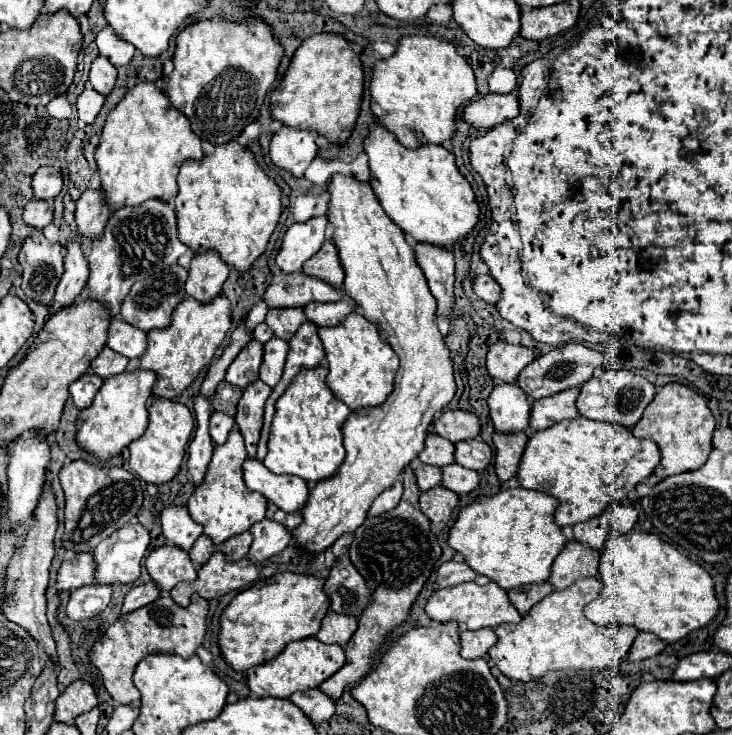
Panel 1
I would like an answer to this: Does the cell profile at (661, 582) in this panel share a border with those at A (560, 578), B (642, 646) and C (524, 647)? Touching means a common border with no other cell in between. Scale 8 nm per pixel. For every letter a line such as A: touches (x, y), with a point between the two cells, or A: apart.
A: touches (599, 564)
B: touches (654, 634)
C: touches (595, 599)

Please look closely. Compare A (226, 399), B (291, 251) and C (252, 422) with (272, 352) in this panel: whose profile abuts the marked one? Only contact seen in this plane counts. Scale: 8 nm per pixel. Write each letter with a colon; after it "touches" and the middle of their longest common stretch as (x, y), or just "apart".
A: apart
B: apart
C: touches (265, 383)

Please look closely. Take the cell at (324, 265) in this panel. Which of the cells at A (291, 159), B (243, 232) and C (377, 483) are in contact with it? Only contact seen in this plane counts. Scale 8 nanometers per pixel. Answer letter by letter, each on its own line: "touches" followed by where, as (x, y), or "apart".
A: apart
B: apart
C: touches (339, 259)

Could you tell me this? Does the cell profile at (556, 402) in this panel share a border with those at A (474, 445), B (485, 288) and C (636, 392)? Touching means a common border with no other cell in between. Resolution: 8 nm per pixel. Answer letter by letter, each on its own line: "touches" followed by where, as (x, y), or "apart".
A: apart
B: apart
C: touches (576, 401)

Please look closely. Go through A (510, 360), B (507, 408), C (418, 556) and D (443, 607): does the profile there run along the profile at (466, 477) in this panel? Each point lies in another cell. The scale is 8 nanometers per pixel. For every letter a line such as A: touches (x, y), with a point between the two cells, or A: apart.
A: apart
B: apart
C: apart
D: apart

